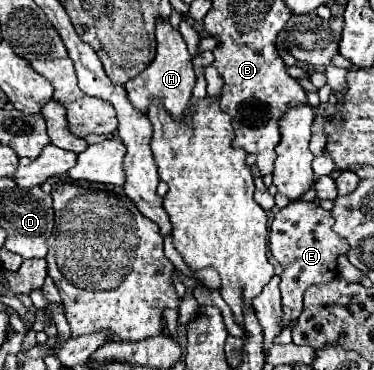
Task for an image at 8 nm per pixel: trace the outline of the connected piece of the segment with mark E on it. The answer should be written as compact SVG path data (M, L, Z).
M291 202L283 210L277 212L277 216L271 222L271 234L269 234L269 250L273 258L281 264L281 296L283 296L283 316L285 320L281 326L287 326L291 320L295 320L301 314L303 308L303 294L313 284L325 284L335 278L337 258L345 256L349 252L349 244L345 238L341 238L333 230L333 214L329 210L323 210L315 202Z

